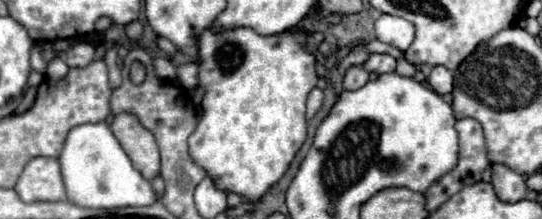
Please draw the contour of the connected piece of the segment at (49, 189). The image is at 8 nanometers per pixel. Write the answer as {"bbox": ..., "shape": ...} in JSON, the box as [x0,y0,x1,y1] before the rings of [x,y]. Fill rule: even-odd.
{"bbox":[16,156,66,202],"shape":[[[50,156],[32,158],[16,182],[16,192],[24,202],[66,200],[60,160]]]}

